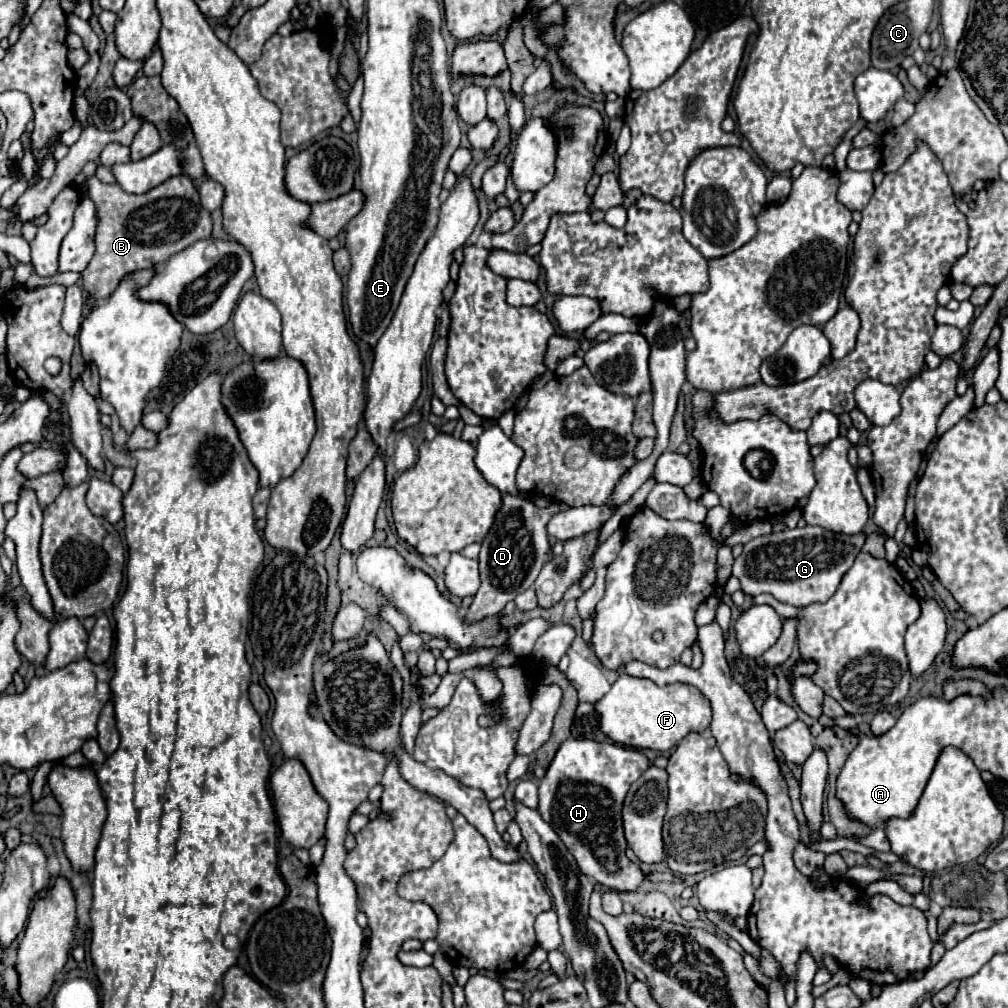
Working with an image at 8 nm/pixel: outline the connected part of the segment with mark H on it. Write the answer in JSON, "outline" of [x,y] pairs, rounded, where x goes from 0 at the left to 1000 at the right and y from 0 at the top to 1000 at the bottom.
{"outline":[[[561,734],[547,760],[543,762],[541,772],[535,776],[535,808],[539,813],[553,825],[553,829],[559,833],[563,843],[572,853],[578,867],[588,871],[598,881],[604,881],[608,885],[630,885],[634,877],[640,873],[640,867],[634,857],[626,855],[620,849],[622,835],[618,831],[618,819],[616,819],[616,802],[620,788],[624,780],[644,762],[642,750],[632,746],[630,742],[622,742],[608,736],[590,736],[590,734]]]}

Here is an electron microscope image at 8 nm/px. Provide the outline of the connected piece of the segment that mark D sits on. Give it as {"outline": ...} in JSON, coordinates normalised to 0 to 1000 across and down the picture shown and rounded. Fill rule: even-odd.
{"outline":[[[499,488],[497,490],[497,504],[491,510],[491,518],[487,526],[483,528],[481,536],[477,538],[477,550],[475,550],[475,571],[477,571],[477,583],[469,591],[469,599],[463,603],[459,615],[461,619],[477,617],[483,611],[489,611],[501,603],[505,595],[509,595],[515,587],[523,585],[529,577],[539,560],[543,558],[545,548],[545,530],[543,530],[543,518],[547,510],[559,506],[561,500],[549,500],[545,504],[533,504],[529,498]]]}

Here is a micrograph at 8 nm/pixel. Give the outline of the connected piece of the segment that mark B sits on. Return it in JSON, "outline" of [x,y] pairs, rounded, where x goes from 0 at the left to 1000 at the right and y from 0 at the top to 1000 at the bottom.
{"outline":[[[184,173],[172,175],[144,192],[128,192],[116,183],[98,181],[98,177],[94,175],[86,179],[86,188],[88,188],[90,198],[96,204],[98,222],[96,222],[96,232],[94,232],[96,248],[90,260],[86,262],[86,266],[82,268],[82,288],[86,288],[94,298],[106,298],[116,286],[118,278],[126,274],[128,270],[138,268],[138,266],[148,266],[148,264],[162,264],[172,252],[209,234],[209,212],[203,206],[199,206],[197,192],[189,177]]]}

